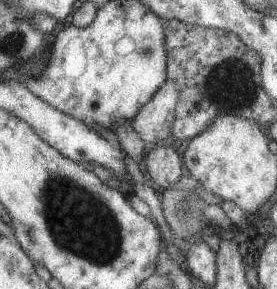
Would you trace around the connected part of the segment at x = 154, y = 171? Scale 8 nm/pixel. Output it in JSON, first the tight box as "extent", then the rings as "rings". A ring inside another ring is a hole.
{"extent":[143,146,182,194],"rings":[[[151,146],[144,155],[143,171],[161,194],[161,191],[181,180],[181,165],[182,159],[173,148]]]}

